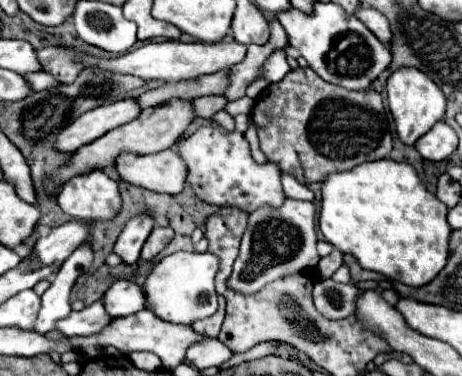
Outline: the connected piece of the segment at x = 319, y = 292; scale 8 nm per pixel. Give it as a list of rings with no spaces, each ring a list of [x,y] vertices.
[[[321,280],[313,288],[313,300],[317,310],[329,320],[341,320],[355,314],[357,298],[363,294],[355,284],[335,284],[333,280]]]

